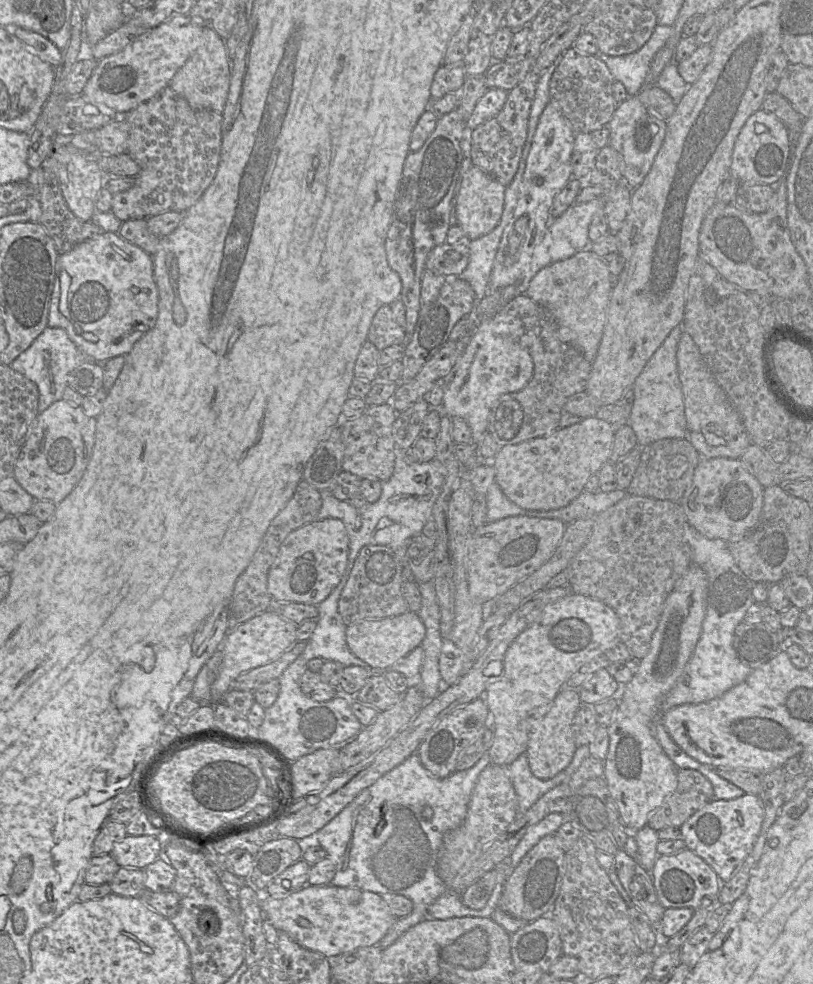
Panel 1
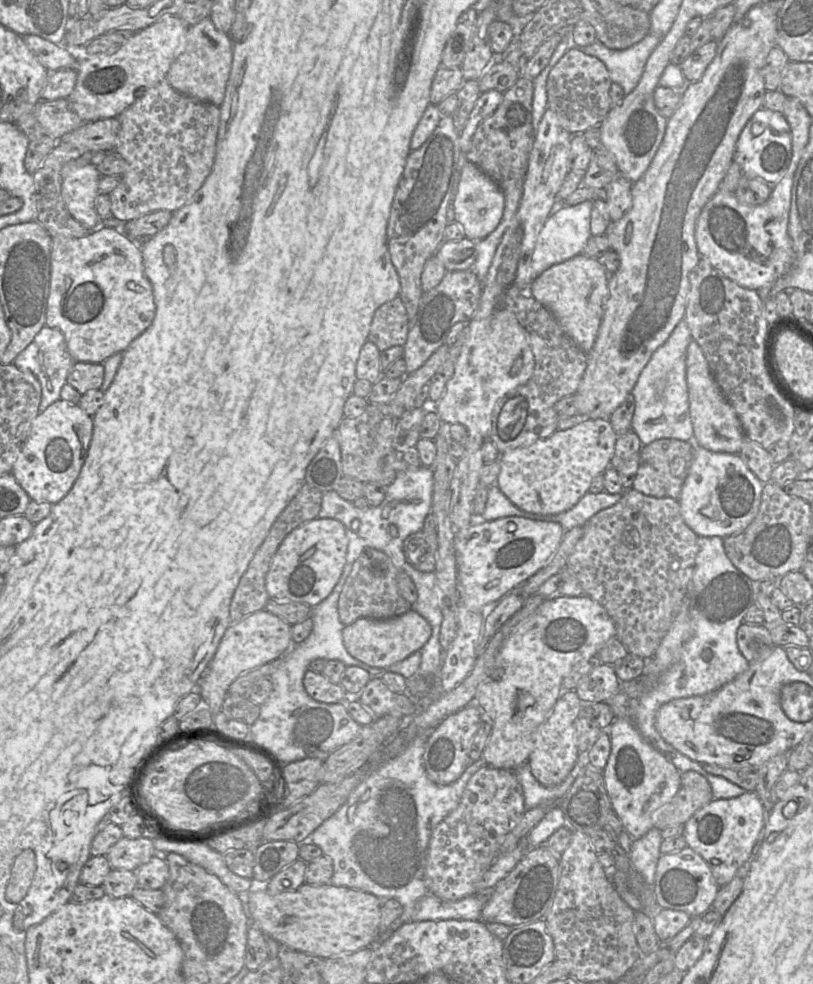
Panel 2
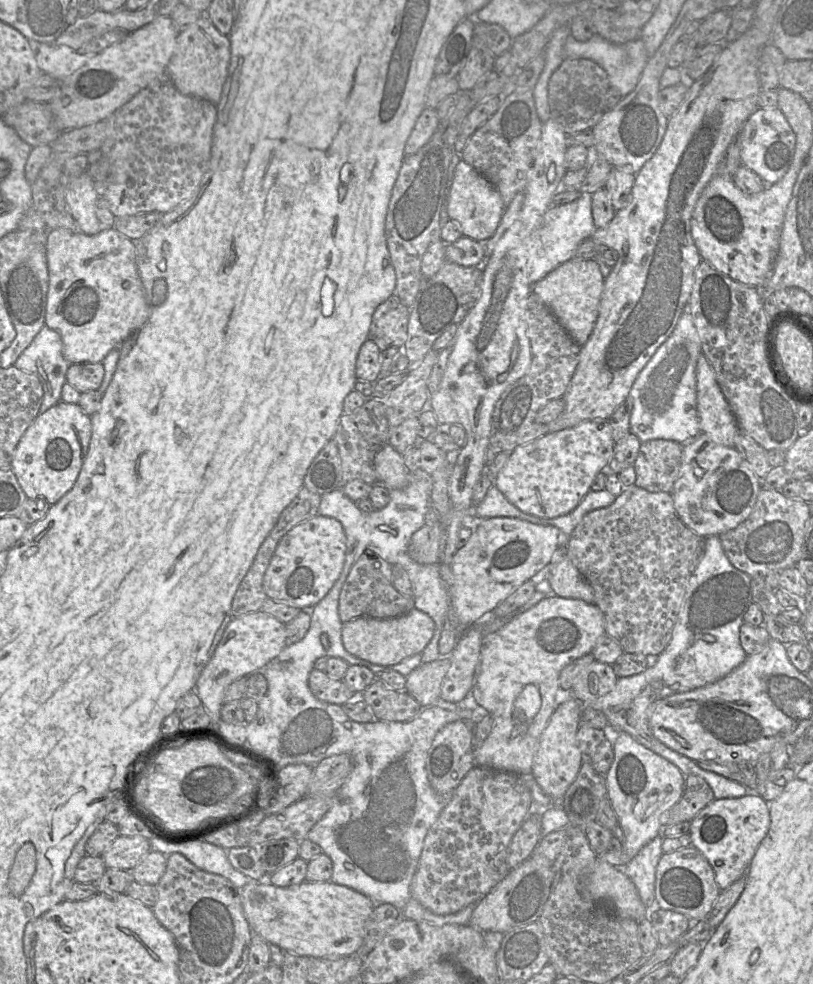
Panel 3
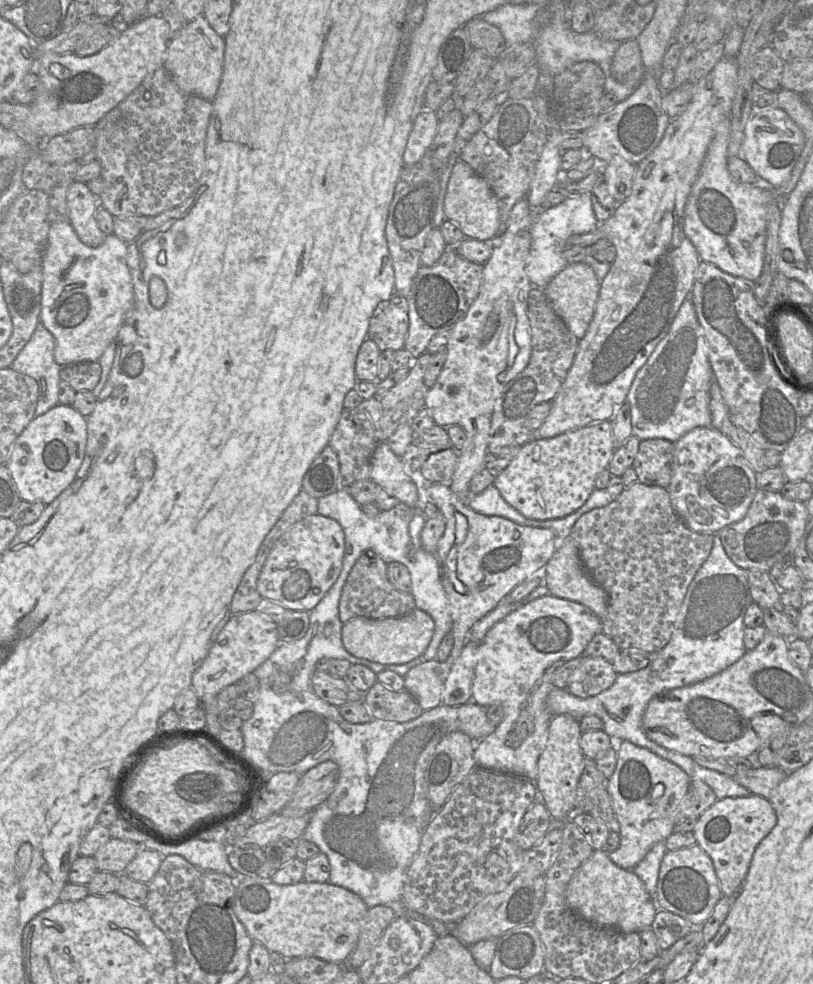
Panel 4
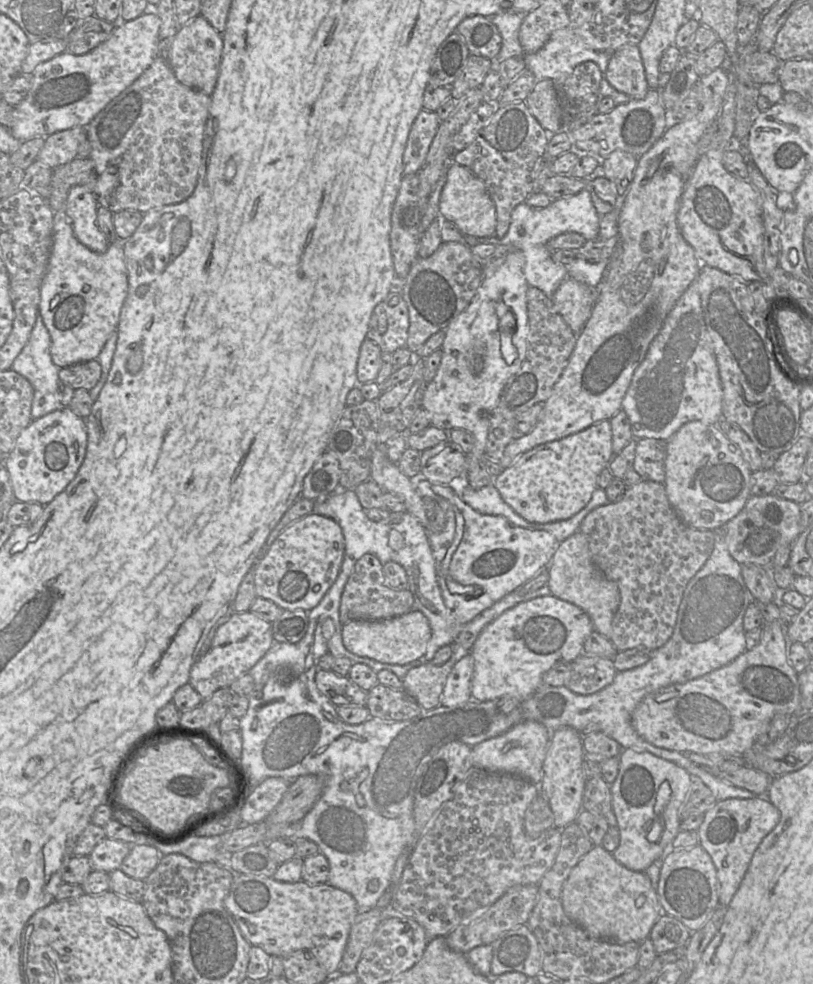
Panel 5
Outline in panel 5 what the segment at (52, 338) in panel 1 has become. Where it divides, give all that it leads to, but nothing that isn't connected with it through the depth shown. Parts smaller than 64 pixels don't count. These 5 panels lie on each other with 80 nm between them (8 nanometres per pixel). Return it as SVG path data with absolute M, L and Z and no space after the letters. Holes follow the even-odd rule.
M40 313L37 317L35 326L31 332L30 338L20 354L14 360L12 370L24 376L32 385L34 397L32 401L31 416L38 419L55 410L65 406L61 404L59 399L59 369L54 364L51 357L51 336L46 328Z

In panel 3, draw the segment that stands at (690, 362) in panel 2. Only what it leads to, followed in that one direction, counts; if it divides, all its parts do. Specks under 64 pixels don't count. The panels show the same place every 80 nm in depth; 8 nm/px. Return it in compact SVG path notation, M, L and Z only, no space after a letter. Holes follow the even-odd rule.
M701 353L696 366L697 412L700 430L715 443L734 447L739 432L737 420L716 380L715 373Z

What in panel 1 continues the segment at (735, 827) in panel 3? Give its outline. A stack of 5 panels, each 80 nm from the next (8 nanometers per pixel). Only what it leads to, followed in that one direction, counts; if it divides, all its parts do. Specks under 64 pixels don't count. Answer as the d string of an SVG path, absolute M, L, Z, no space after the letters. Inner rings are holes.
M746 794L735 799L713 799L693 814L681 827L686 849L702 858L723 882L728 881L752 851L764 820L758 795Z

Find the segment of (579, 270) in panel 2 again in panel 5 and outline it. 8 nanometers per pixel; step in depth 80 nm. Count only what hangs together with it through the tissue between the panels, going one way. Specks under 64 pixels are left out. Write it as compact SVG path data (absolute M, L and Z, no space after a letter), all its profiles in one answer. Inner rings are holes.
M566 277L552 296L553 304L571 330L578 335L591 316L597 289Z

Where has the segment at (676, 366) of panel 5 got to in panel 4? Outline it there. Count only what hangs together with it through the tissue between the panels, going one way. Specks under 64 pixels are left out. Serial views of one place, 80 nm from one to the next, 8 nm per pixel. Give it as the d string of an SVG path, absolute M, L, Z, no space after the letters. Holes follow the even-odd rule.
M688 297L678 310L667 335L637 372L627 396L632 434L640 440L677 442L696 427L711 426L710 387L714 374L708 359L708 343Z

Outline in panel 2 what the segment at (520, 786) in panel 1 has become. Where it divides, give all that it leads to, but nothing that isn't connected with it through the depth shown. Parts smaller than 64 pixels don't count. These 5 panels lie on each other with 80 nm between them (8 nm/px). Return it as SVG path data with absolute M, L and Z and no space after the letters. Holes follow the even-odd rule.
M580 753L570 774L562 783L553 787L541 785L531 773L528 762L518 767L514 772L522 786L525 809L530 810L539 805L555 805L568 792L582 769L588 765L588 753Z

